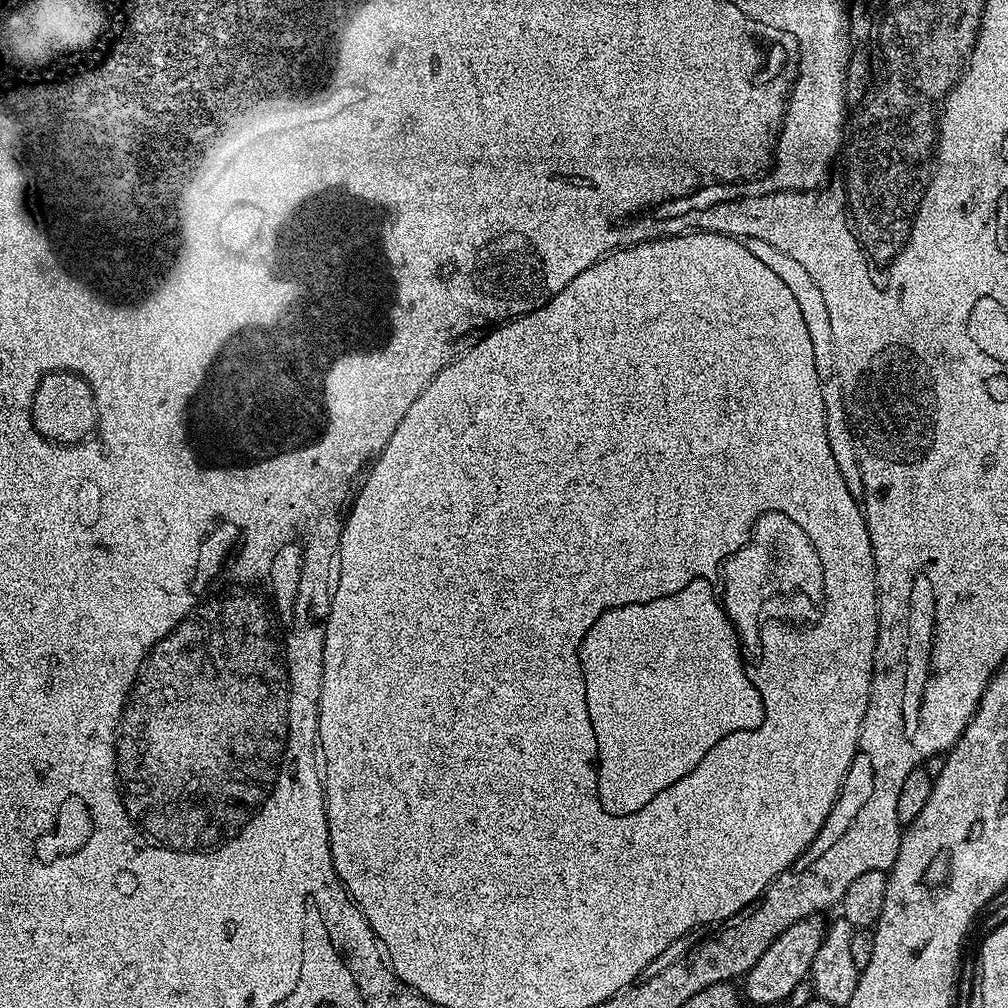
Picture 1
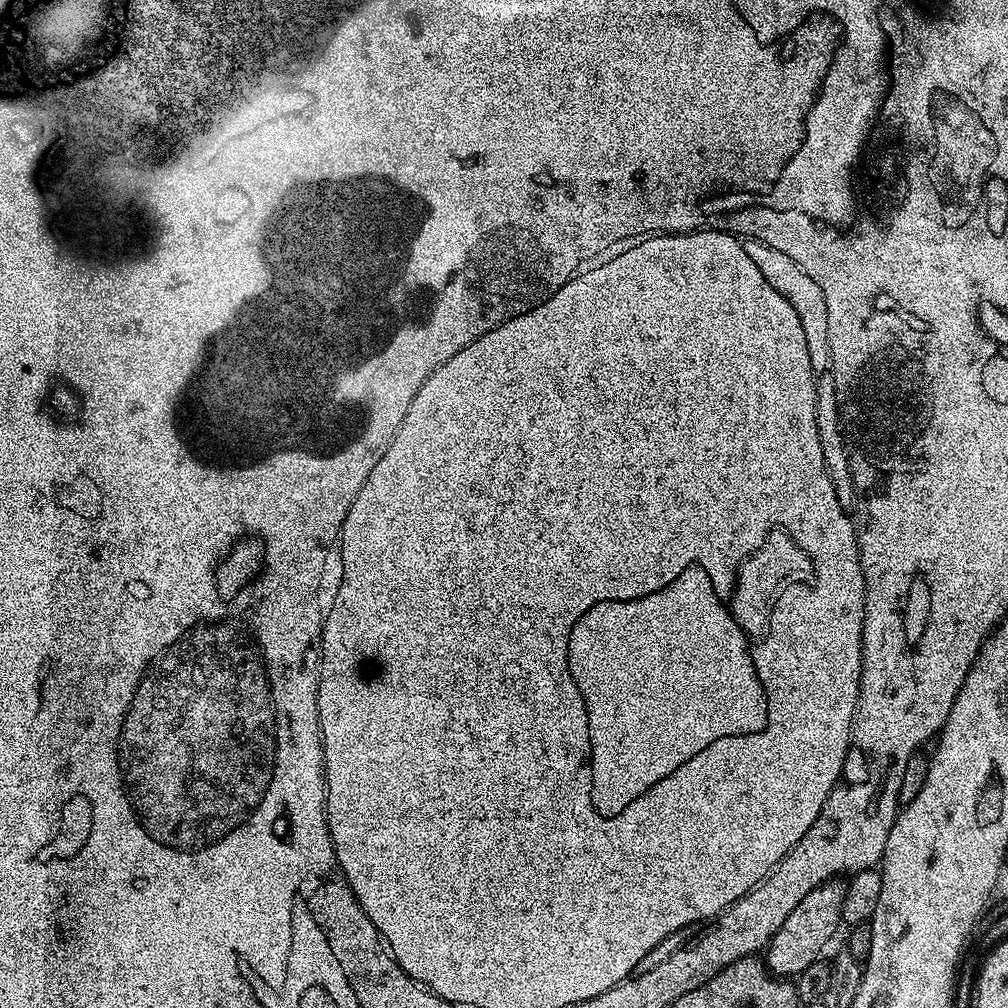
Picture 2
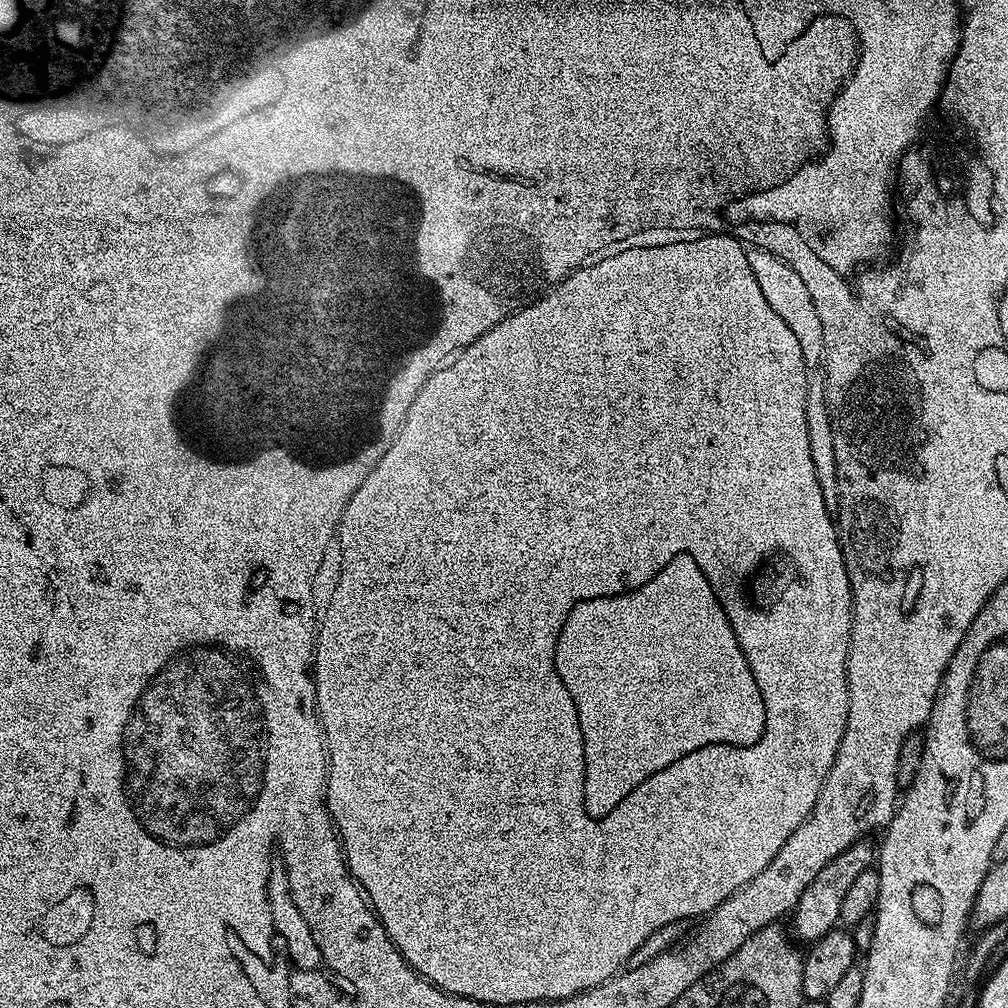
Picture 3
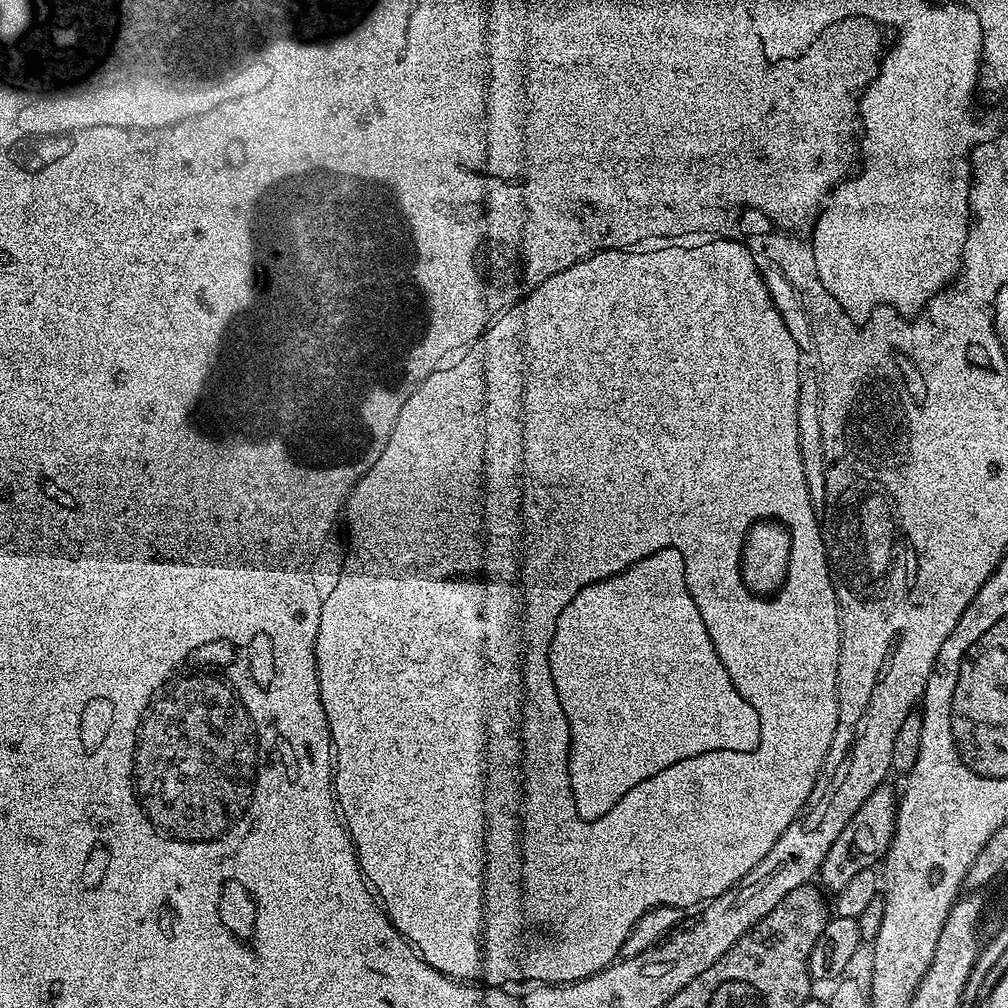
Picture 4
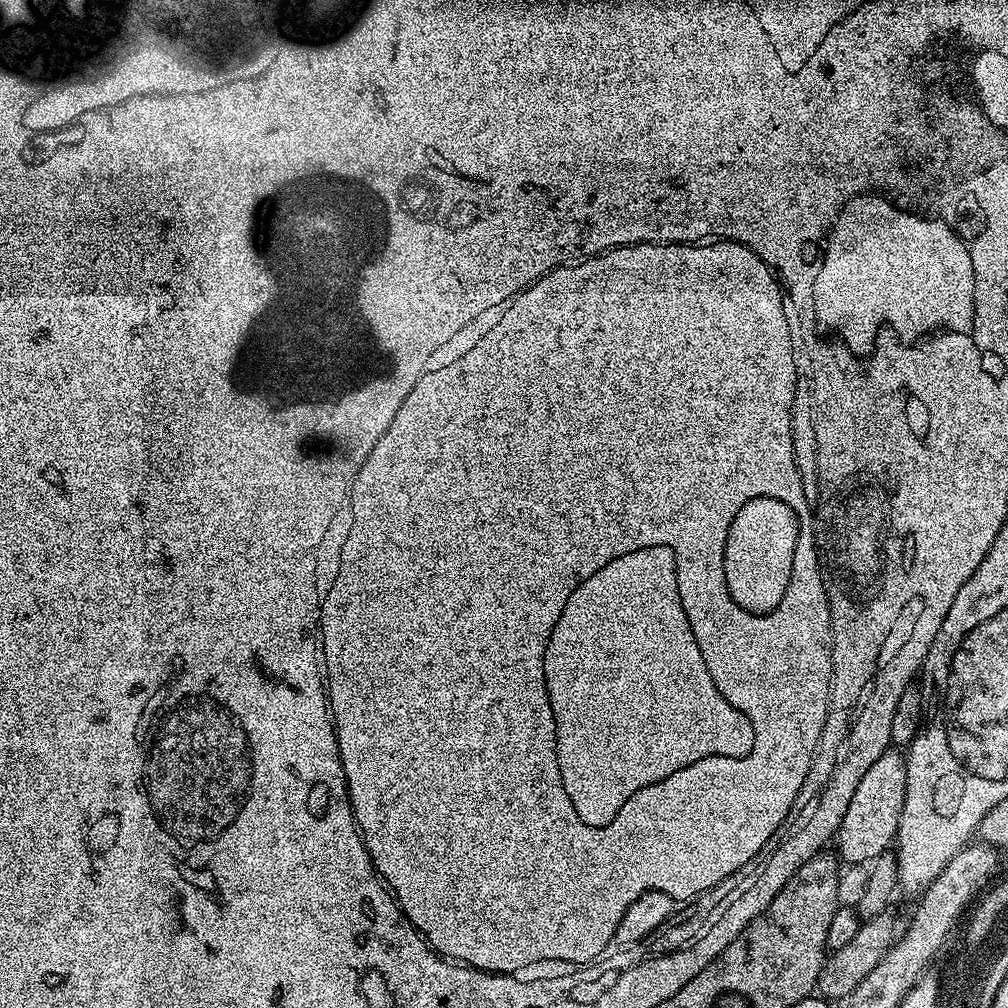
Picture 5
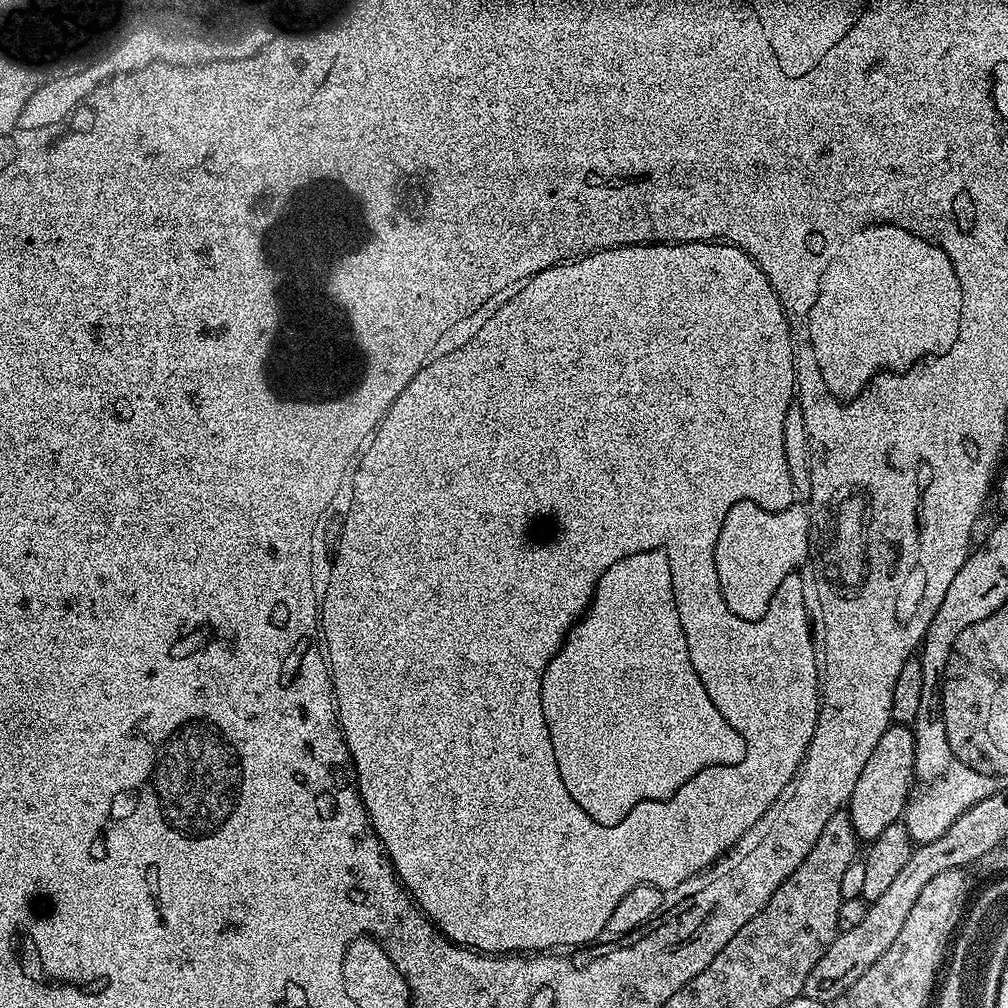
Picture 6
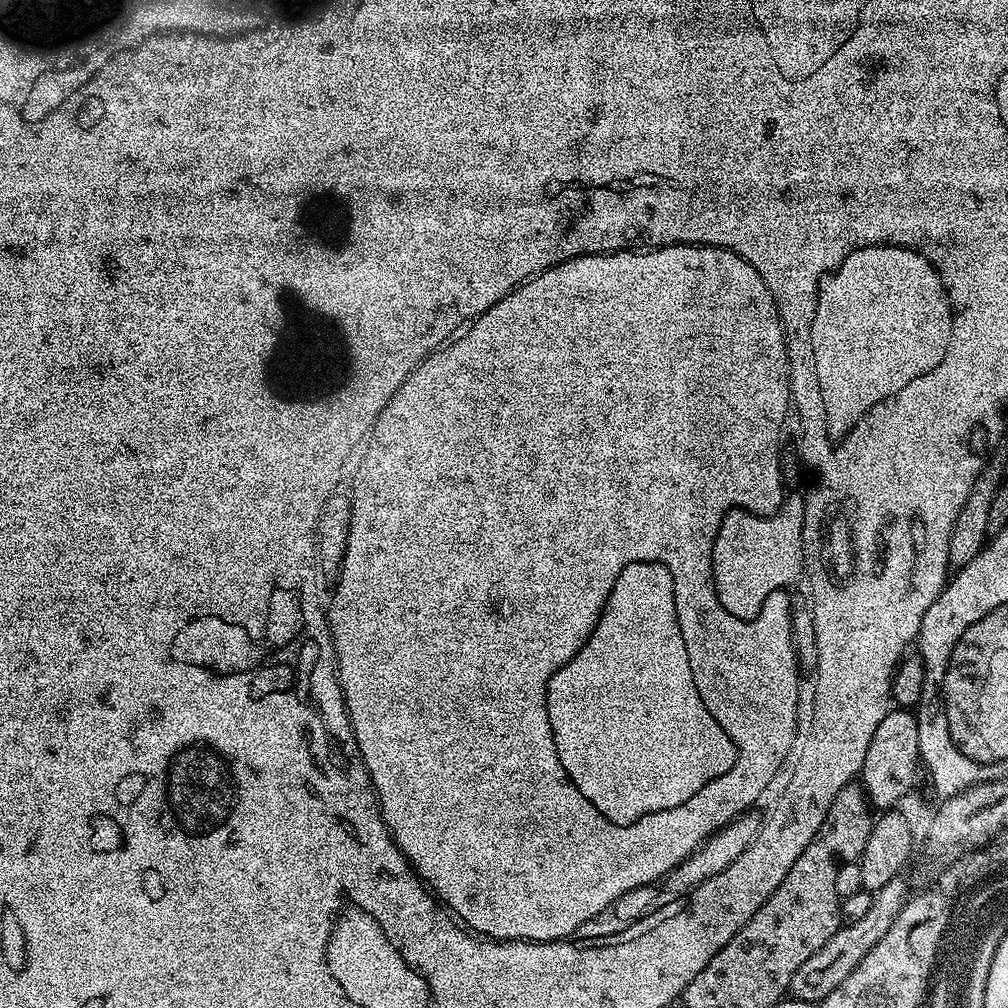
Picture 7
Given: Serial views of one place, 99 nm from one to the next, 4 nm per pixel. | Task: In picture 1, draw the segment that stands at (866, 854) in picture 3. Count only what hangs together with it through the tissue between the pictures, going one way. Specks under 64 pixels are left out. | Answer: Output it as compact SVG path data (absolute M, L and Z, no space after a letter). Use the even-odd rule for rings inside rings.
M820 914L802 918L794 922L794 926L786 926L786 930L782 930L782 934L778 934L778 938L774 938L774 942L766 946L766 954L758 958L756 965L742 980L742 996L749 1005L783 1005L788 999L790 990L794 990L794 986L805 983L809 979L811 962L818 951L818 946L822 944L825 932L826 920L823 920L824 918Z

